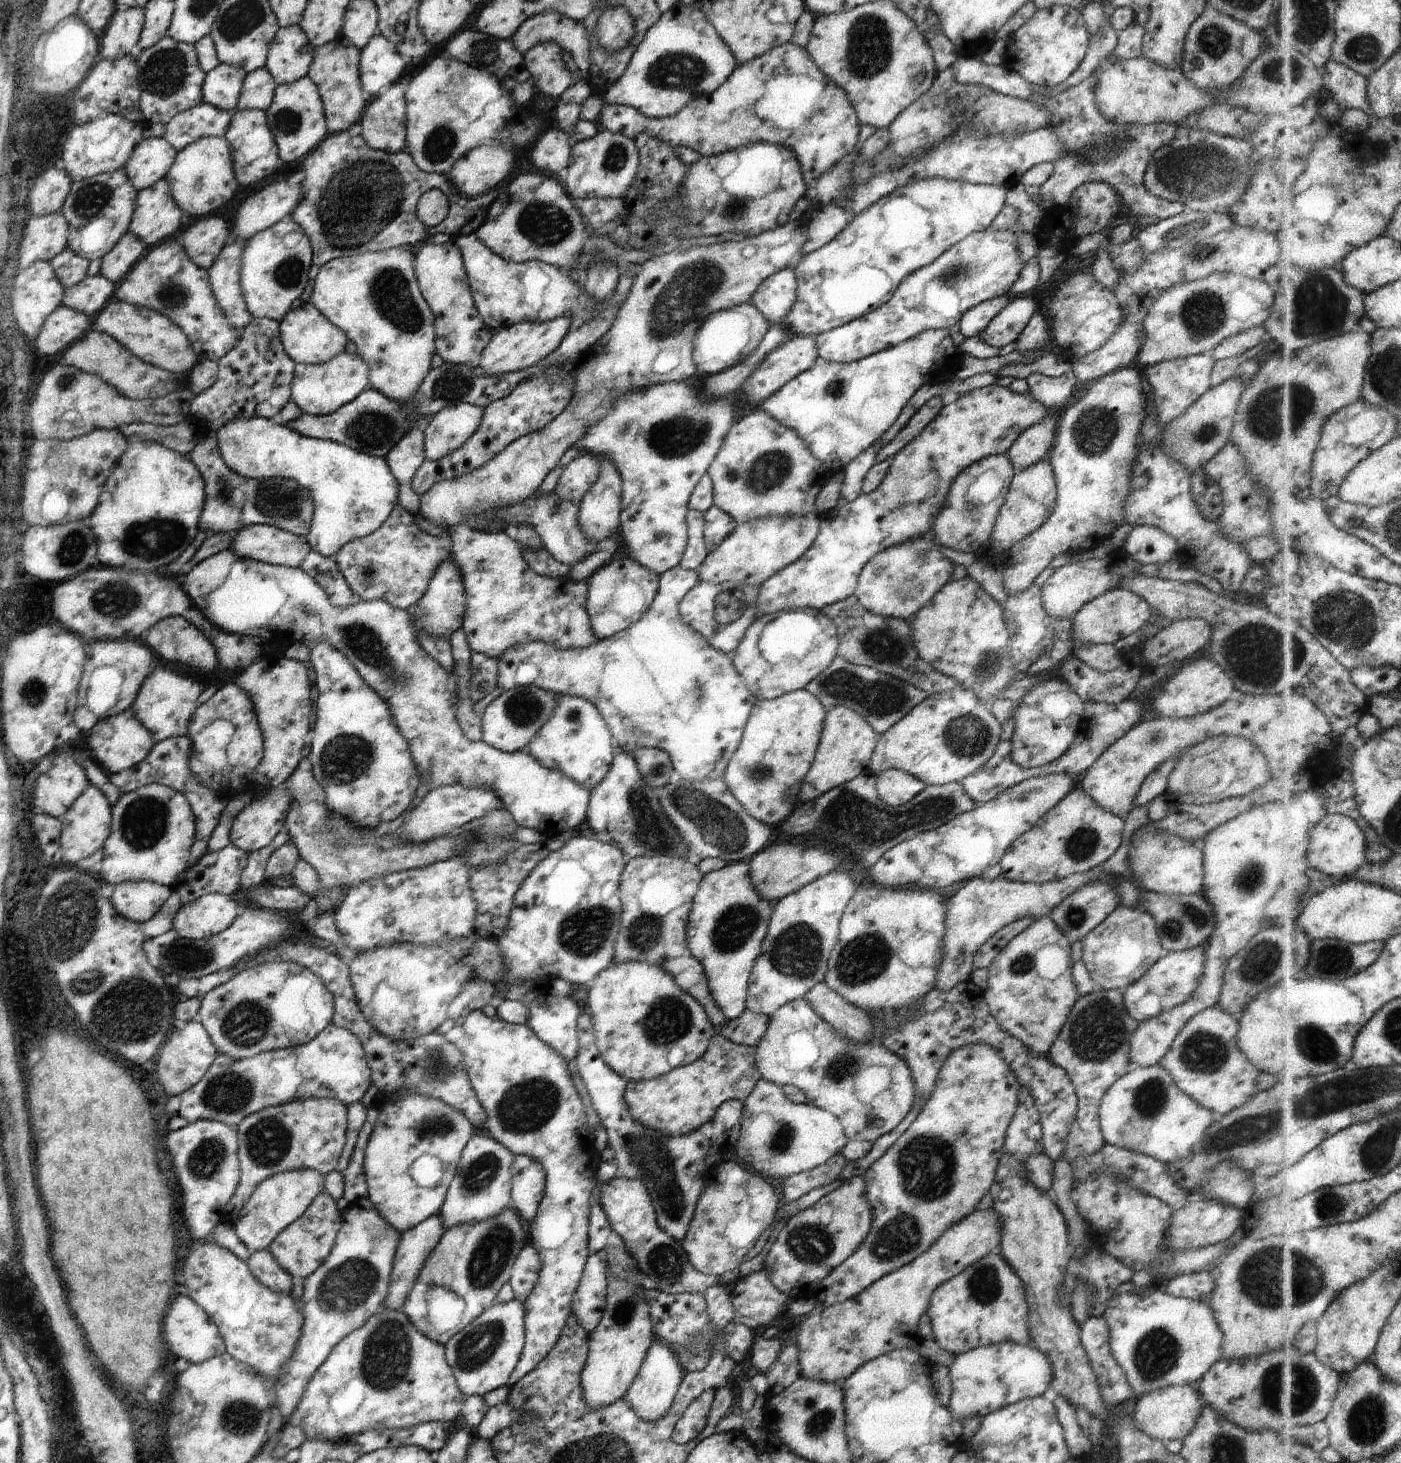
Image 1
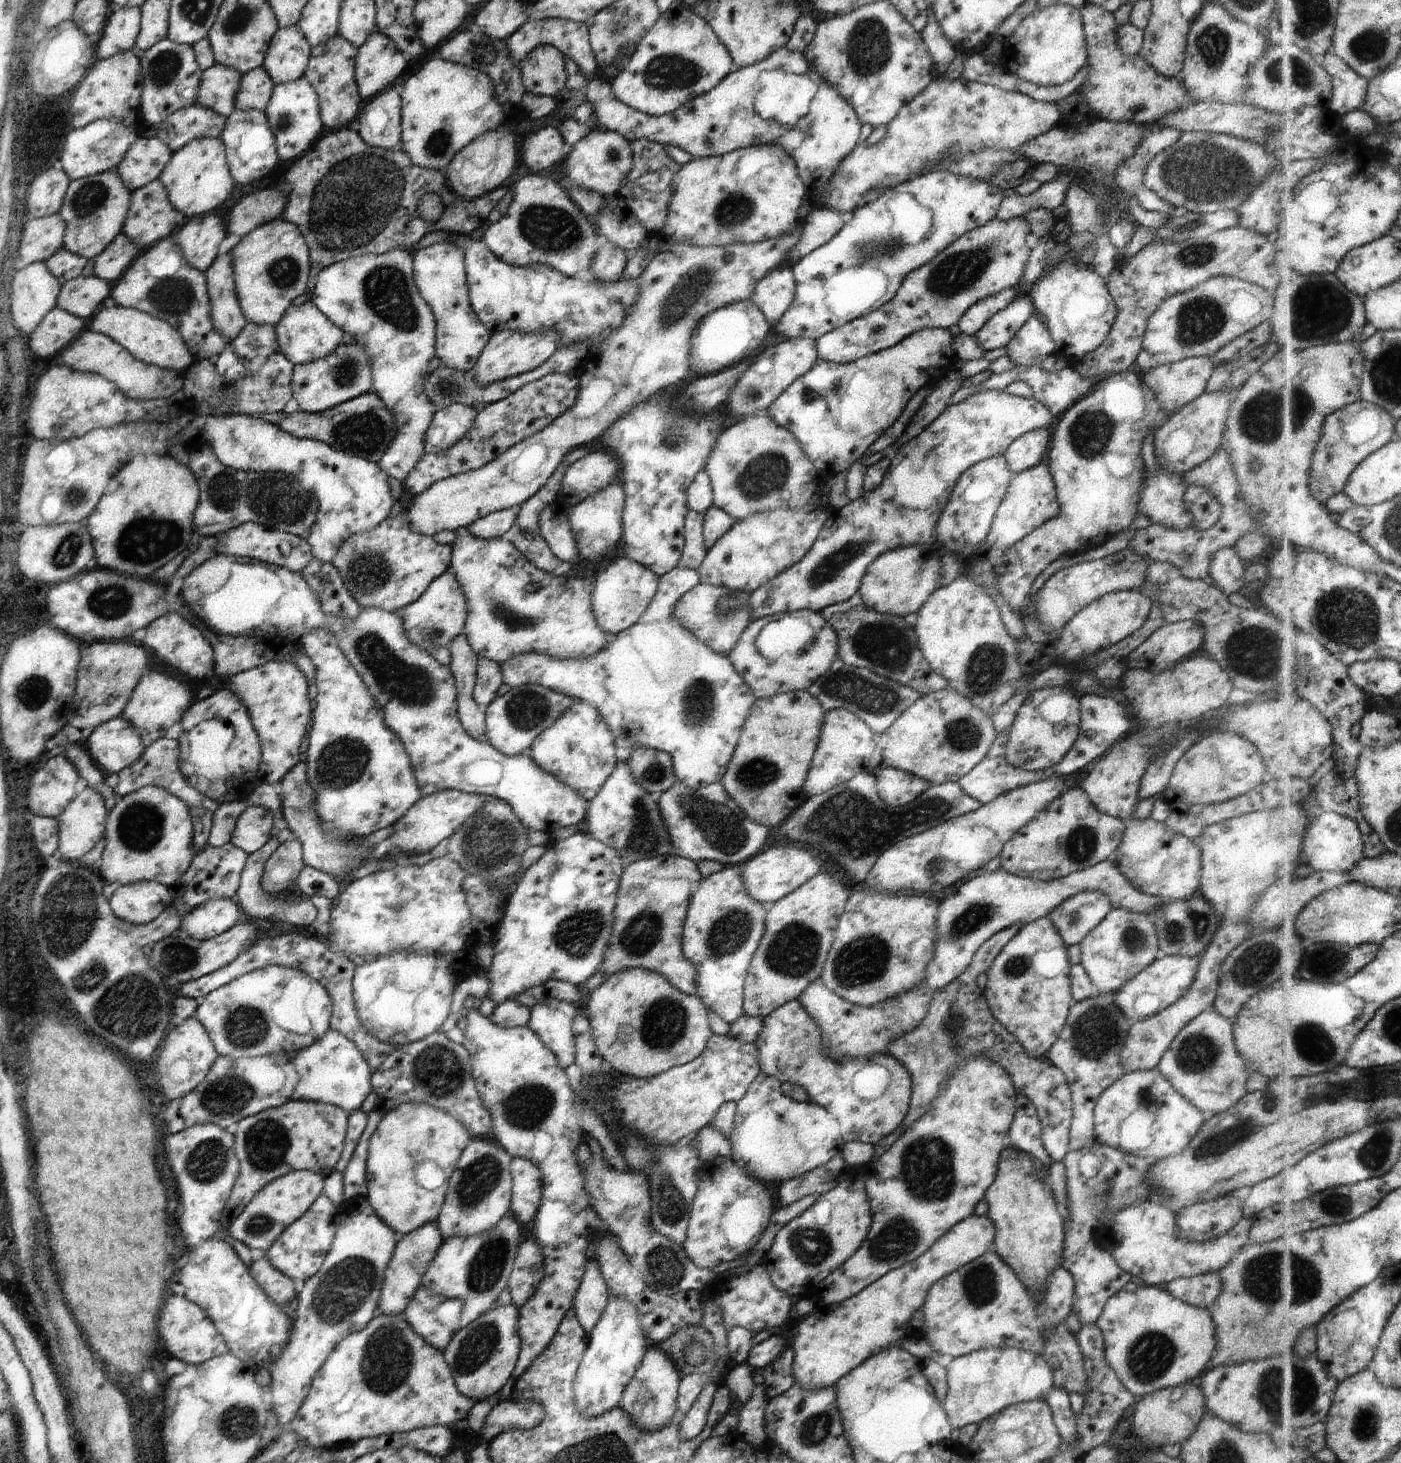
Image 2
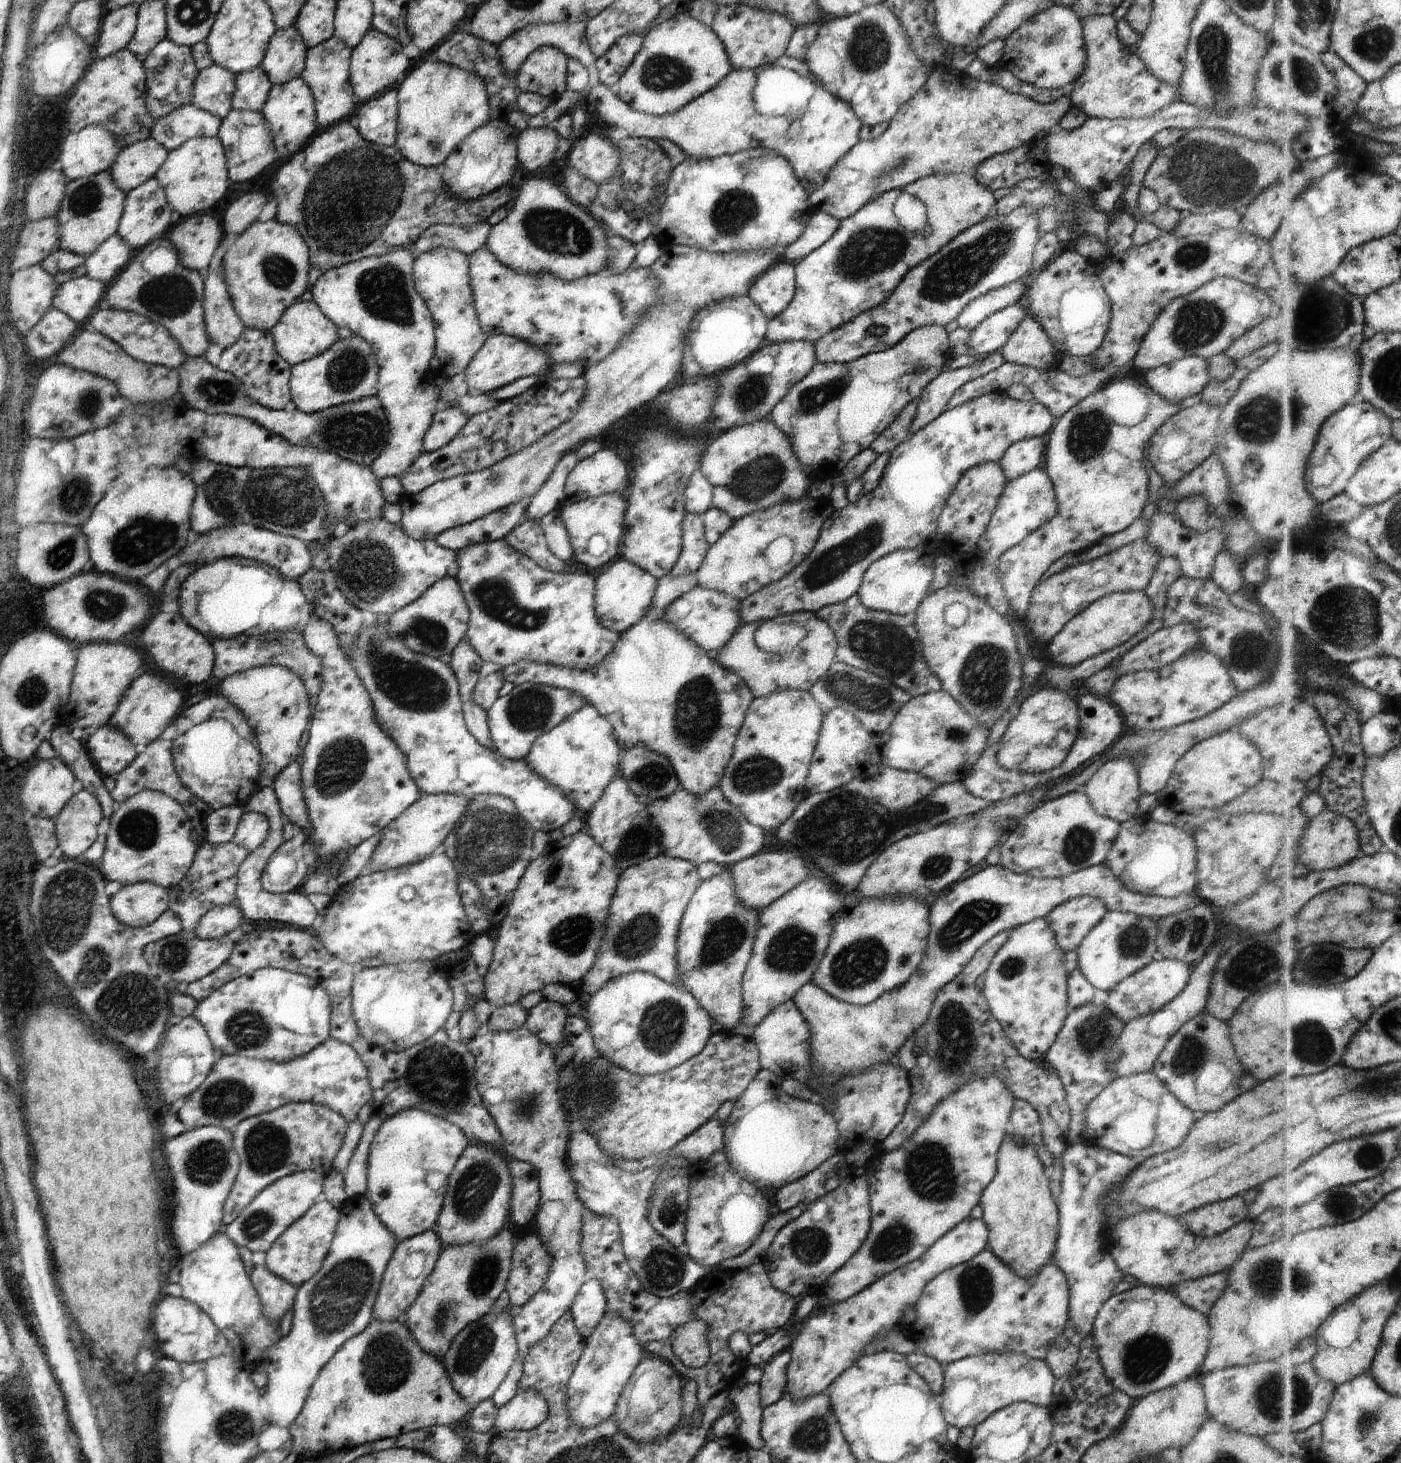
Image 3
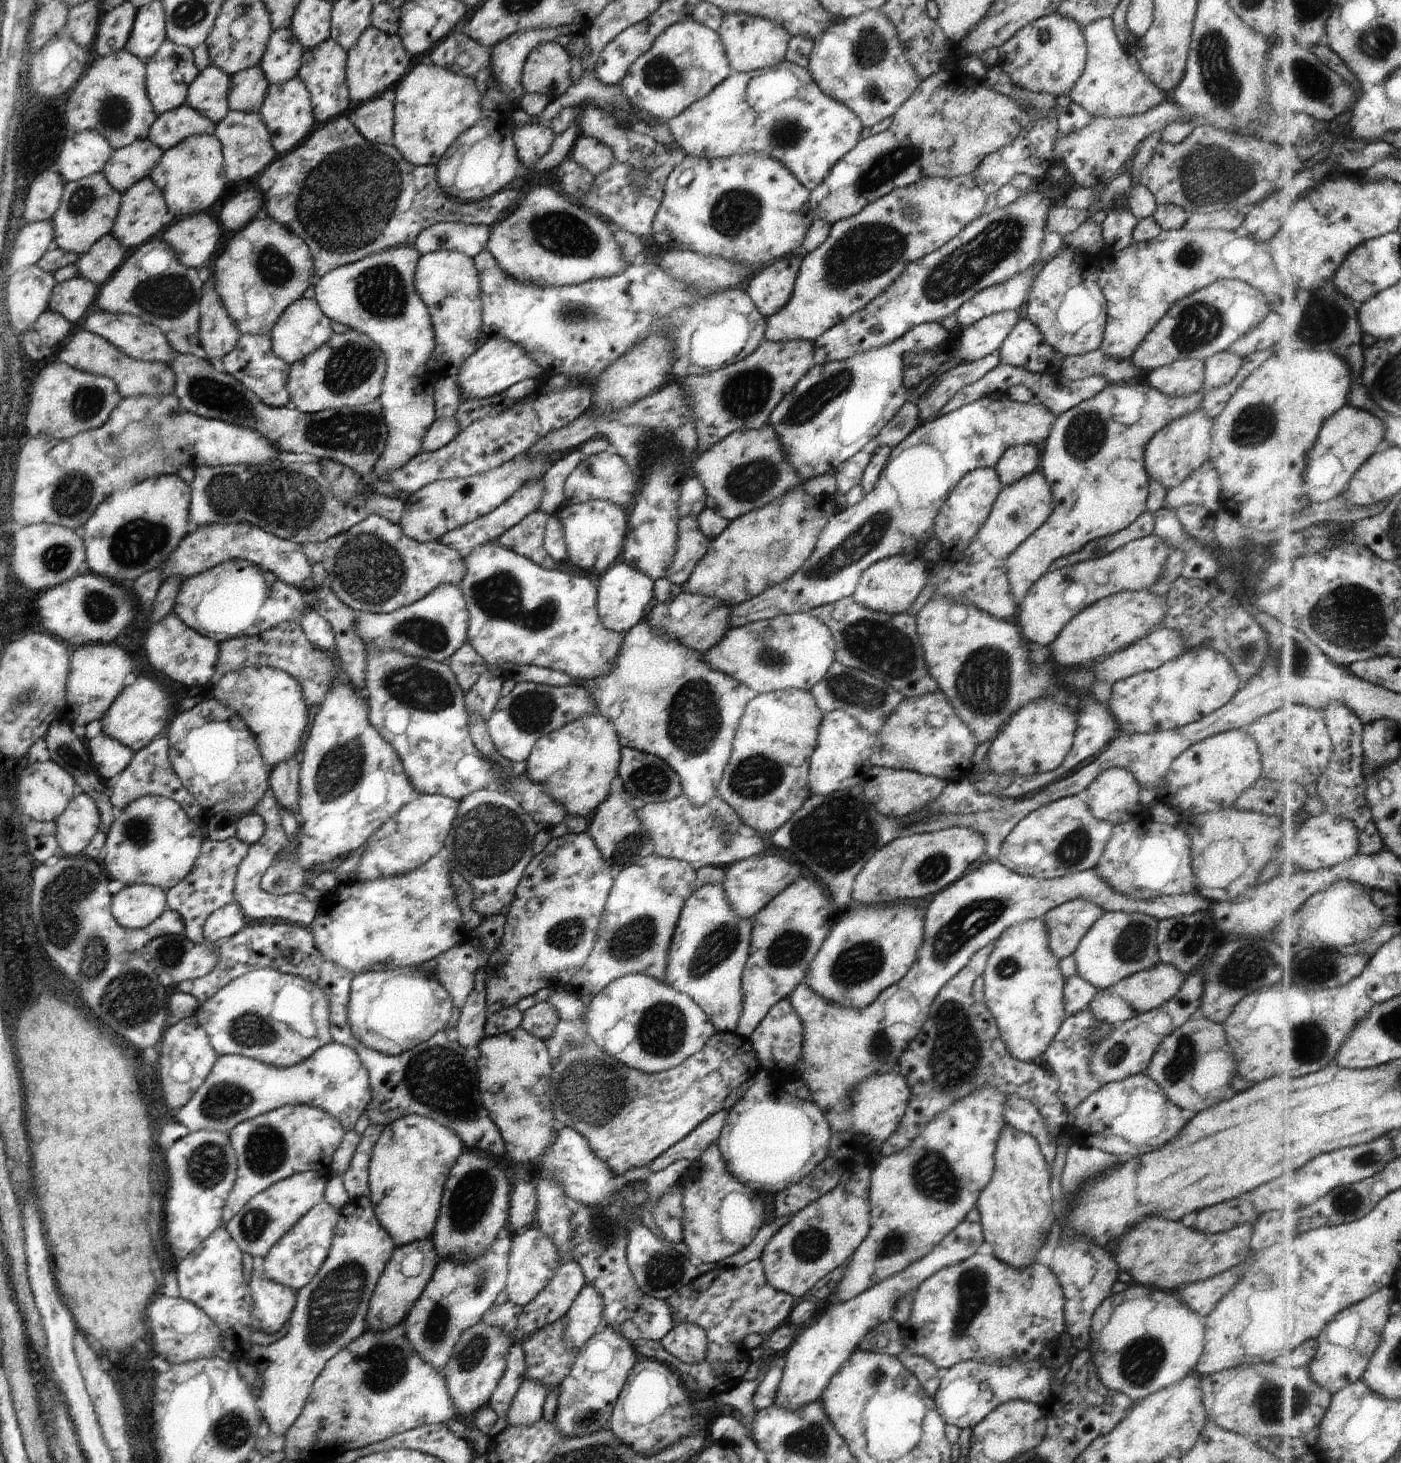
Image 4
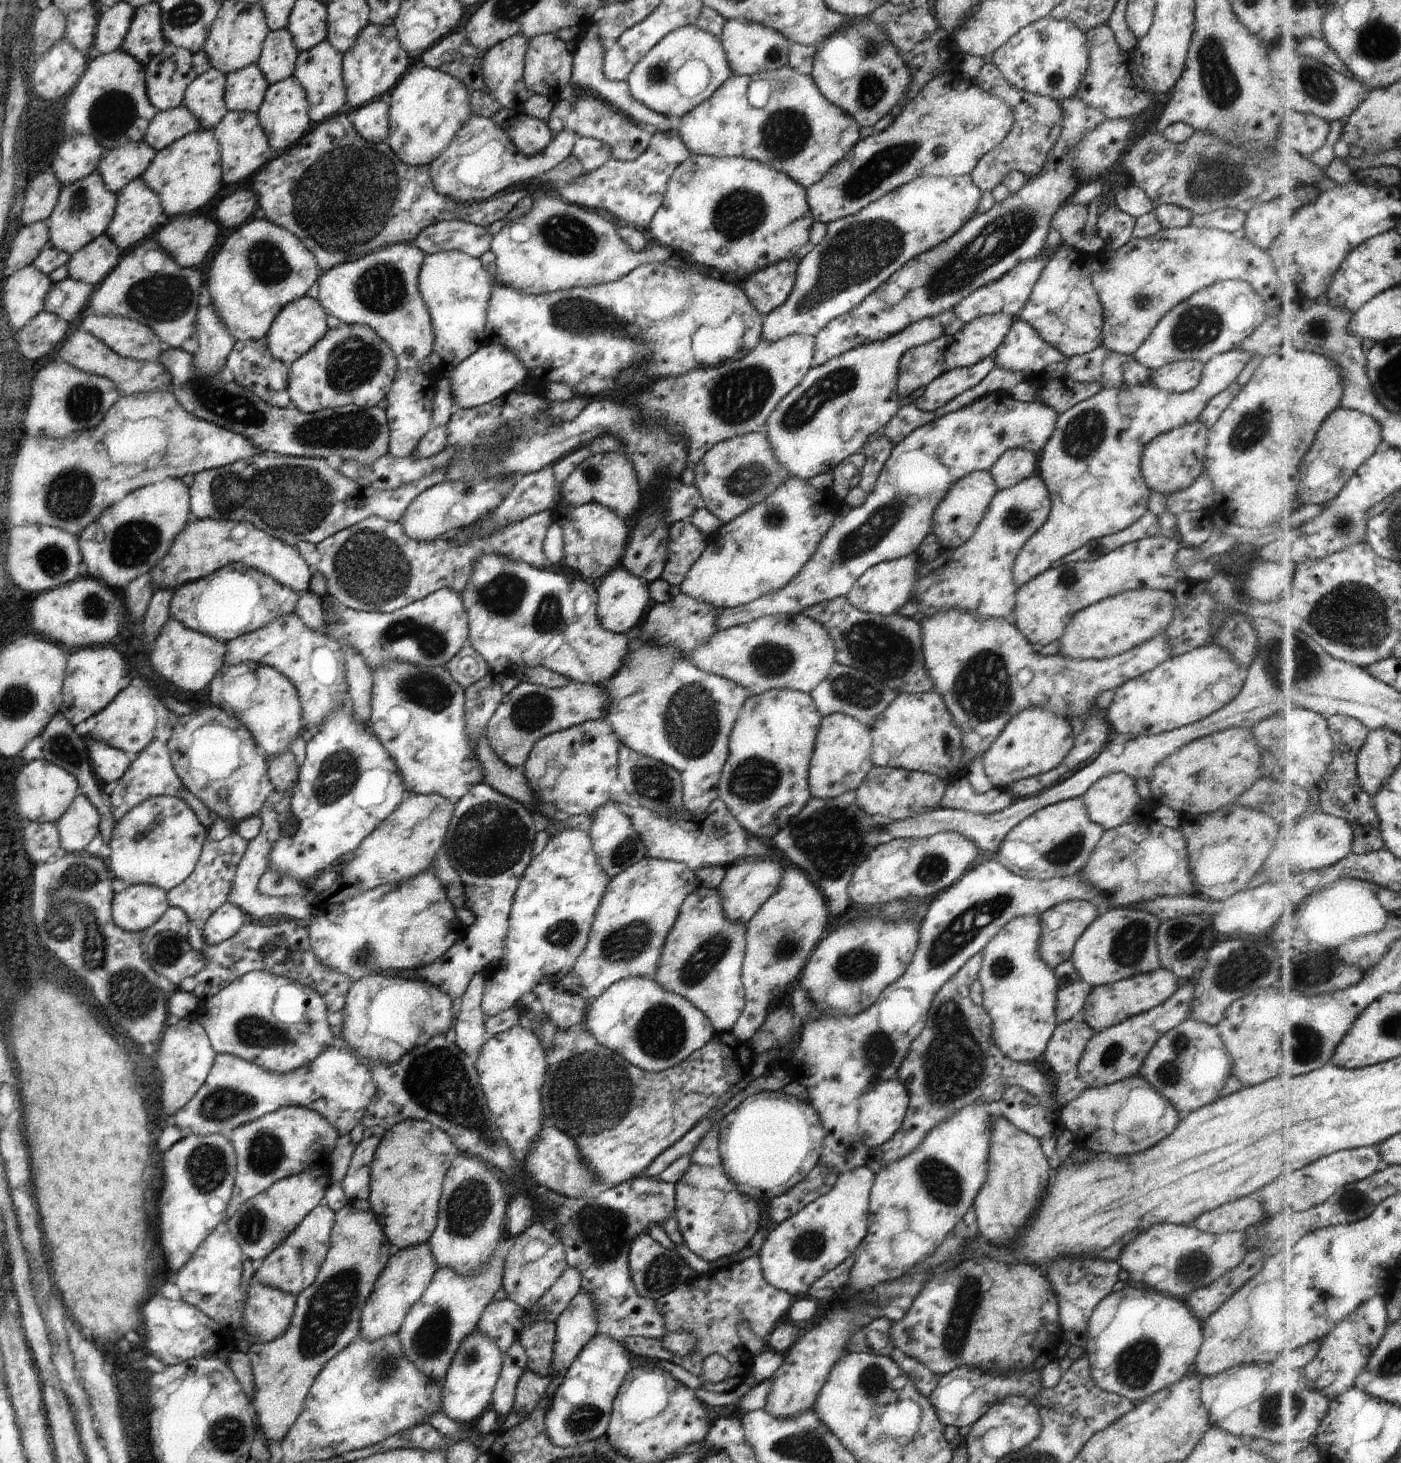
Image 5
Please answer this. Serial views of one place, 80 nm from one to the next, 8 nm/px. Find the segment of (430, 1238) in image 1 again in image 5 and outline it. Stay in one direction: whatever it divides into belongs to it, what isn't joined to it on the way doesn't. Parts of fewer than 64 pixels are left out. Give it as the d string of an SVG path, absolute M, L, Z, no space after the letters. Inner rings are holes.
M428 1243L399 1250L391 1256L363 1304L357 1336L365 1341L377 1341L386 1335L396 1334L409 1308L420 1300L437 1269Z

